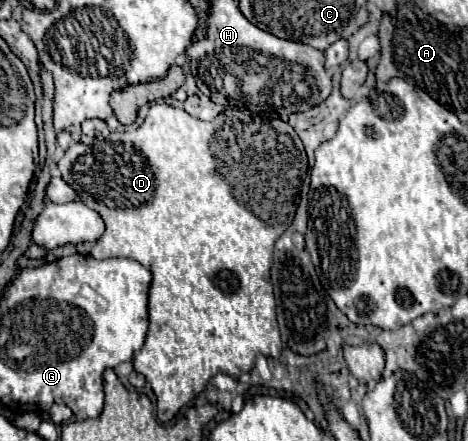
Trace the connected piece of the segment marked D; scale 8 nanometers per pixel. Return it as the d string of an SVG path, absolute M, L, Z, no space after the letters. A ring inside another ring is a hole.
M152 102L148 118L144 120L144 124L138 130L114 132L114 134L110 134L110 140L104 140L104 142L98 142L92 146L74 142L74 144L70 144L70 148L66 150L66 154L62 156L58 166L60 166L62 178L78 192L80 200L86 206L90 206L92 210L96 210L106 222L106 232L94 244L90 254L100 260L112 258L112 256L134 258L140 264L148 266L148 270L152 272L150 306L148 306L152 318L150 318L146 342L144 342L142 350L134 356L134 368L140 374L144 374L144 378L150 382L150 386L156 394L157 419L160 422L170 422L178 414L178 410L184 404L188 404L196 394L200 394L216 374L222 372L232 378L238 378L242 372L250 372L254 368L258 354L264 354L270 358L280 356L282 340L280 340L280 330L278 330L278 322L276 322L276 314L274 314L274 292L270 286L272 252L274 252L274 242L278 240L278 236L282 236L282 232L292 224L292 218L296 214L296 204L298 204L298 186L302 182L300 176L302 176L302 170L308 170L308 160L306 160L302 140L298 138L296 130L290 124L282 122L280 118L264 120L260 116L254 116L250 110L236 108L236 106L228 108L226 112L222 112L220 116L216 116L210 122L202 122L202 120L190 116L188 112L184 112L182 108Z

